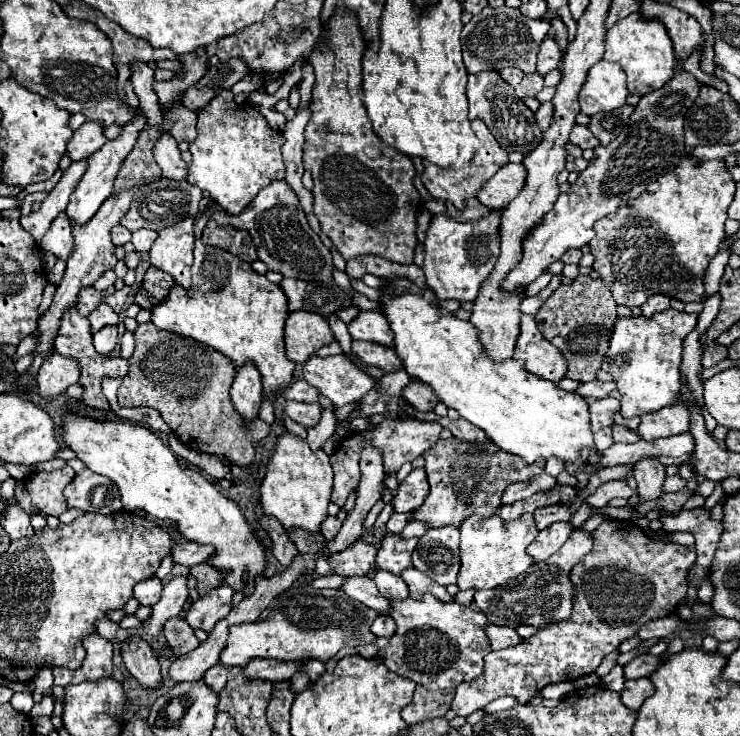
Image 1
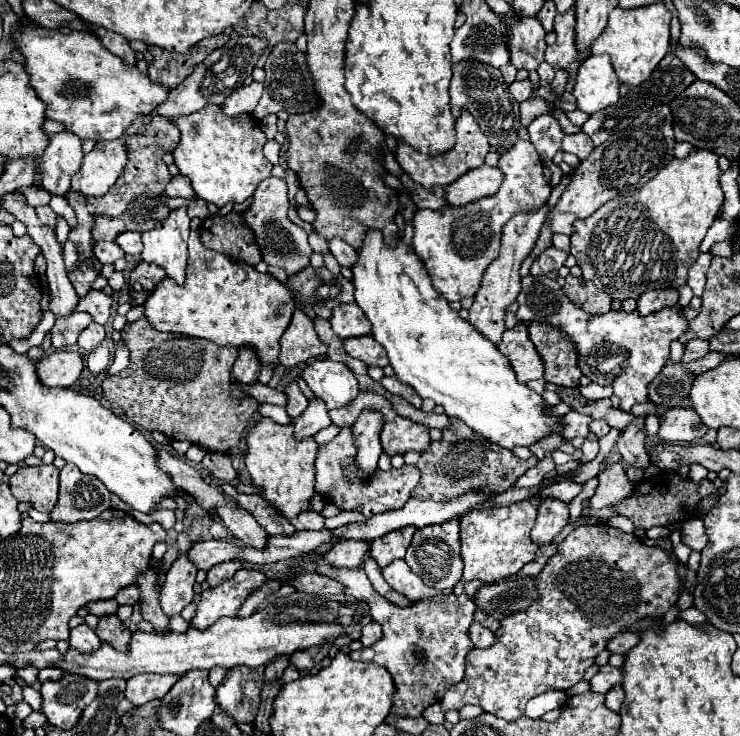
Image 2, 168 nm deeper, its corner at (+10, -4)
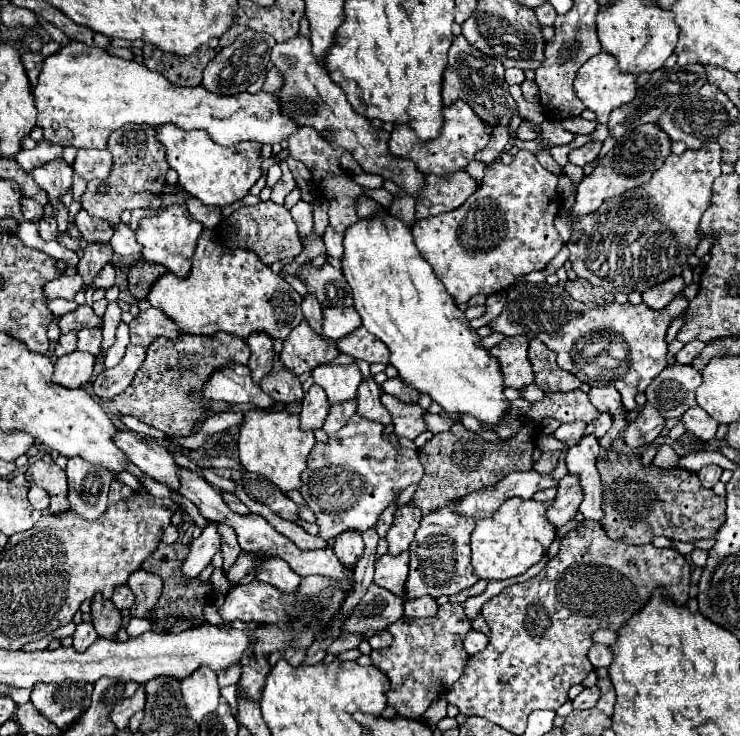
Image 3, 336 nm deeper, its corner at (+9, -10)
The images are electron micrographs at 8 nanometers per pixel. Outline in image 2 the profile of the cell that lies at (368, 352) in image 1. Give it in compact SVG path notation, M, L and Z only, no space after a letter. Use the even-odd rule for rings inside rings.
M363 335L363 337L353 337L353 339L345 339L343 341L345 351L363 361L365 365L377 365L377 367L385 367L387 361L387 353L385 349L371 337L371 335Z

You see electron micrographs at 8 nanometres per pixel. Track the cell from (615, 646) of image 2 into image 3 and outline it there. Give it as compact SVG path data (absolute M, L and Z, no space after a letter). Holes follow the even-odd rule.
M596 643L592 645L592 649L588 651L588 659L590 663L598 669L598 667L610 667L612 659L614 659L614 651L610 645L602 645L602 643Z

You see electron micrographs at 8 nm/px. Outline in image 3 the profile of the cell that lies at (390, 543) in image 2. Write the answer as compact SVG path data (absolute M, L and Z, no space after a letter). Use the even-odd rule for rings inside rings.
M408 505L402 507L402 511L396 515L396 523L390 527L386 541L388 541L388 553L390 555L400 555L408 551L416 529L420 527L422 513L418 509L412 509Z

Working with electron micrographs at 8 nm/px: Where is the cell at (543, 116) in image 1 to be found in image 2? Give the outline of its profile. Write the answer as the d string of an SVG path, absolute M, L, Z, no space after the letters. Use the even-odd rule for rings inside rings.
M541 115L537 117L529 127L529 139L533 143L533 147L537 149L537 153L541 155L543 163L551 163L553 155L561 149L561 141L565 137L559 121L553 115Z

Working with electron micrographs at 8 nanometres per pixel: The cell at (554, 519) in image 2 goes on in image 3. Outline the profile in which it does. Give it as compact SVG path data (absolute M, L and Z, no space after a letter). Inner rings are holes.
M566 475L560 485L558 485L558 495L556 499L550 503L546 517L548 521L558 529L562 525L566 525L568 521L574 519L574 515L578 513L578 505L582 501L582 489L578 483L578 477L574 475Z

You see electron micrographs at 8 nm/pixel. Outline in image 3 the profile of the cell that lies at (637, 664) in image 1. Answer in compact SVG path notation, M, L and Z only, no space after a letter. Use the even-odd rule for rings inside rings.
M586 687L576 699L574 699L574 709L592 709L600 699L598 687Z

